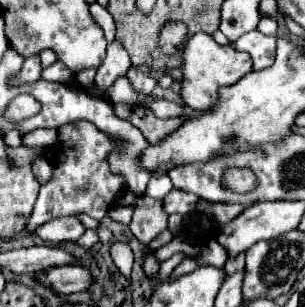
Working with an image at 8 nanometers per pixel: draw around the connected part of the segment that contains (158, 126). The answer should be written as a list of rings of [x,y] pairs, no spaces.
[[[113,104],[113,106],[117,110],[117,116],[133,122],[149,142],[157,142],[157,138],[163,138],[163,134],[169,134],[169,130],[175,130],[183,122],[183,118],[159,120],[143,106],[127,106],[127,104]]]

